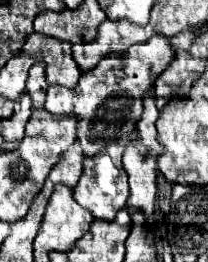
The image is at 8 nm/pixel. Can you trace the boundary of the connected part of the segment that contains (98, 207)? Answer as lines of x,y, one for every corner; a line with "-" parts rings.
133,131
127,139
121,141
113,141
111,145
107,145
101,153
87,157
85,159
85,171
81,175
81,181
77,183
77,187
73,189
75,193
75,201
83,207
87,207
97,219
113,219
115,213
127,205
127,173
123,169
123,153
125,147
137,138
136,131

